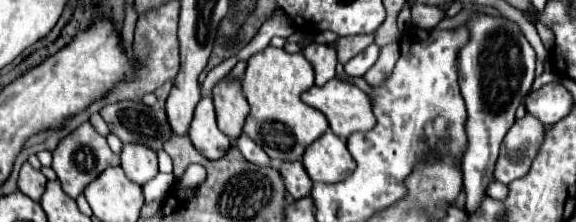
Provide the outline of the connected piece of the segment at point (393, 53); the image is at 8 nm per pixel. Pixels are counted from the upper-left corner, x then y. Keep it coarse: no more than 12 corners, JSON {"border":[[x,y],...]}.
{"border":[[382,47],[376,65],[364,75],[372,87],[390,77],[400,47]]}

